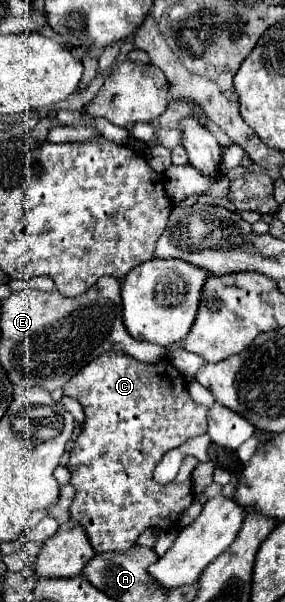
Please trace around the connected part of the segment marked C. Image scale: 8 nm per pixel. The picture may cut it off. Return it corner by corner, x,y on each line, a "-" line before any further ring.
107,352
81,368
63,386
63,392
65,396
75,398
83,406
85,414
81,434
73,442
67,464
67,470
71,472
71,484
75,488
75,498
69,506
69,514
85,528
95,552
123,552
135,546
137,536
147,528
177,526
179,516
193,504
195,498
191,490
191,472
199,460
195,456
187,456
177,478
165,486
153,480
153,468
157,462
161,462
165,452
207,432
207,408
193,402
183,376
167,360
159,364
143,364
131,356
123,356
121,352

